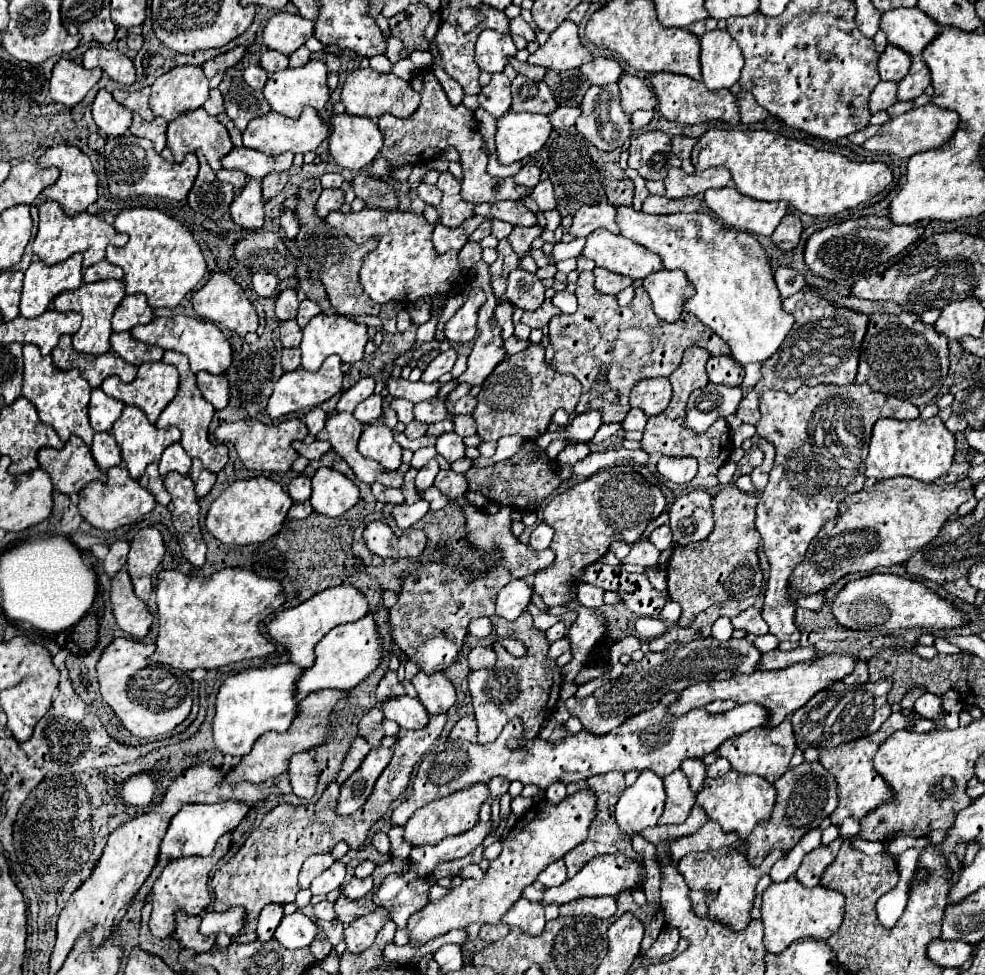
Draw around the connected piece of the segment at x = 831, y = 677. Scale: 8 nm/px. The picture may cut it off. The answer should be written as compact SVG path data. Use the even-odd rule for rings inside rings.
M825 654L819 656L807 664L795 664L783 670L773 670L773 672L755 672L749 676L739 676L739 678L731 678L731 680L711 680L711 682L699 682L693 684L685 690L681 690L677 694L677 700L673 704L669 704L667 712L673 718L679 718L683 714L687 714L687 710L693 708L703 708L715 700L733 700L737 704L747 704L747 702L755 702L759 706L763 706L767 710L767 724L763 724L763 728L775 728L779 726L789 714L793 714L795 708L803 706L809 702L809 698L827 688L831 682L835 680L843 680L847 674L851 674L853 666L855 666L855 658L853 656L845 656L845 654Z

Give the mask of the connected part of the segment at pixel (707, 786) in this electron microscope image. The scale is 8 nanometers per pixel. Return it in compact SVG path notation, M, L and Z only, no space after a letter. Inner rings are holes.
M727 772L723 778L705 778L703 790L697 792L697 804L703 806L707 816L719 822L723 832L737 832L741 840L747 838L757 824L767 822L771 818L775 798L777 792L773 784L759 776L743 776L739 772Z

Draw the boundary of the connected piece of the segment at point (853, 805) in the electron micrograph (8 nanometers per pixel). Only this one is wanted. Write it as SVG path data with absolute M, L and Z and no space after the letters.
M893 712L877 732L873 732L865 738L859 738L855 742L847 742L847 744L835 746L835 748L819 748L819 762L835 776L837 790L839 790L839 804L837 804L835 812L829 816L833 824L841 826L841 822L849 816L855 820L861 820L867 812L871 812L881 802L891 800L889 786L873 768L873 754L885 742L887 736L891 736L895 730L901 730L901 728L911 728L911 726L901 716L901 712Z

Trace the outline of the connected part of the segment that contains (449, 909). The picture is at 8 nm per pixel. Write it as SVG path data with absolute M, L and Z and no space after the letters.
M581 790L581 792L565 798L561 802L561 806L551 806L551 802L547 802L545 798L537 804L533 804L531 810L527 810L517 820L517 824L511 828L511 832L503 840L503 852L495 860L491 860L491 866L487 868L485 880L481 884L469 878L461 886L455 886L445 898L429 902L423 910L409 916L409 920L407 920L409 942L415 946L421 946L421 944L431 942L437 936L443 936L443 934L457 930L457 928L467 928L469 924L475 924L475 922L481 926L483 924L499 924L503 914L519 900L521 890L525 886L533 884L537 880L537 876L541 874L541 870L545 870L551 862L563 858L569 850L573 850L573 846L577 846L579 842L583 842L587 838L587 830L589 830L589 824L593 822L593 818L595 818L595 796L591 794L591 790Z

